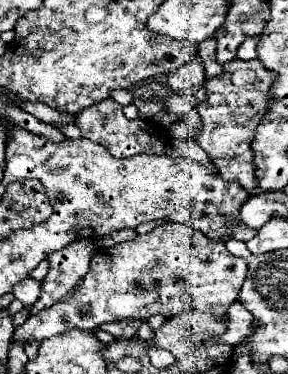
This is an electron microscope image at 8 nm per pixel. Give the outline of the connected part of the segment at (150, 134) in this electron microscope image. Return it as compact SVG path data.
M106 98L104 102L92 104L88 110L82 110L76 116L76 126L82 130L84 138L102 144L116 158L132 158L136 154L166 154L168 136L164 134L164 128L158 124L154 126L142 118L128 120L122 114L122 106L112 98Z

